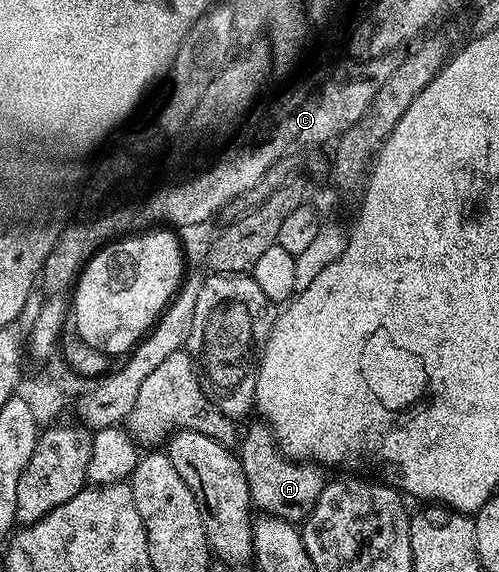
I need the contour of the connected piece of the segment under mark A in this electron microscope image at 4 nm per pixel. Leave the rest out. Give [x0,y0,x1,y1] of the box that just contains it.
[238,424,326,523]

